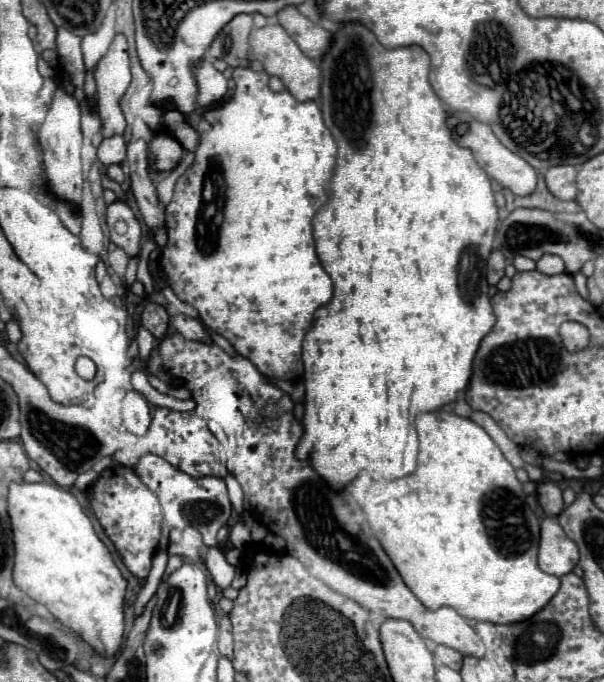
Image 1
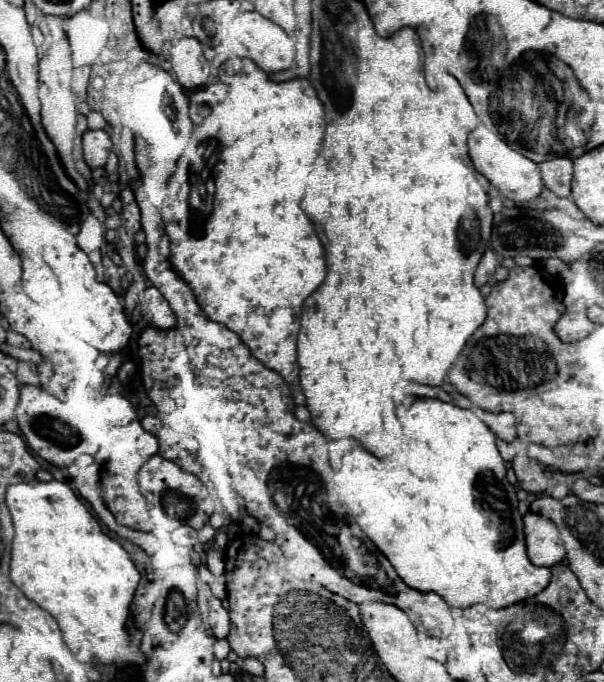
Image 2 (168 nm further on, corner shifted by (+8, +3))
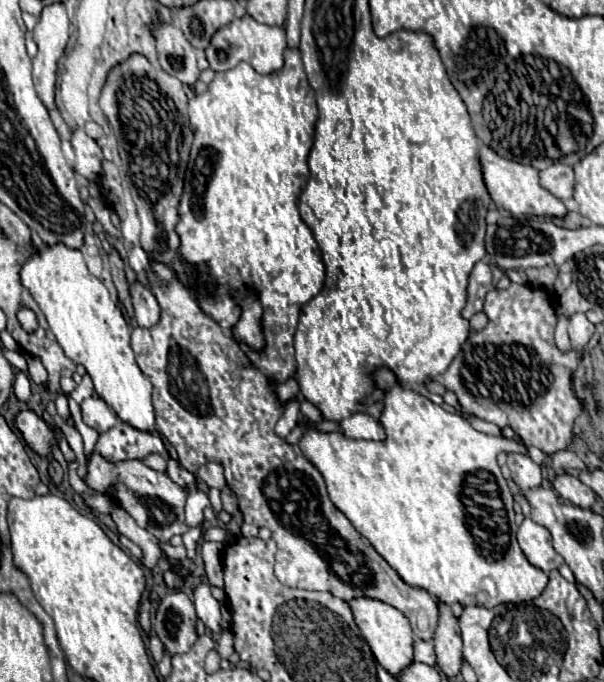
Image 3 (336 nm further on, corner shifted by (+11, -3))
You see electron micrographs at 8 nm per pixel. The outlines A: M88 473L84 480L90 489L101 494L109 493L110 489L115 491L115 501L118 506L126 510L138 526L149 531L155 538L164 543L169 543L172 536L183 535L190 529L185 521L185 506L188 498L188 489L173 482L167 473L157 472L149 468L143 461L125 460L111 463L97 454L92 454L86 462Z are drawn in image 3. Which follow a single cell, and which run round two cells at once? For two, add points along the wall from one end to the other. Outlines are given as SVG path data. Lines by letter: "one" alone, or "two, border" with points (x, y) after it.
A: one

